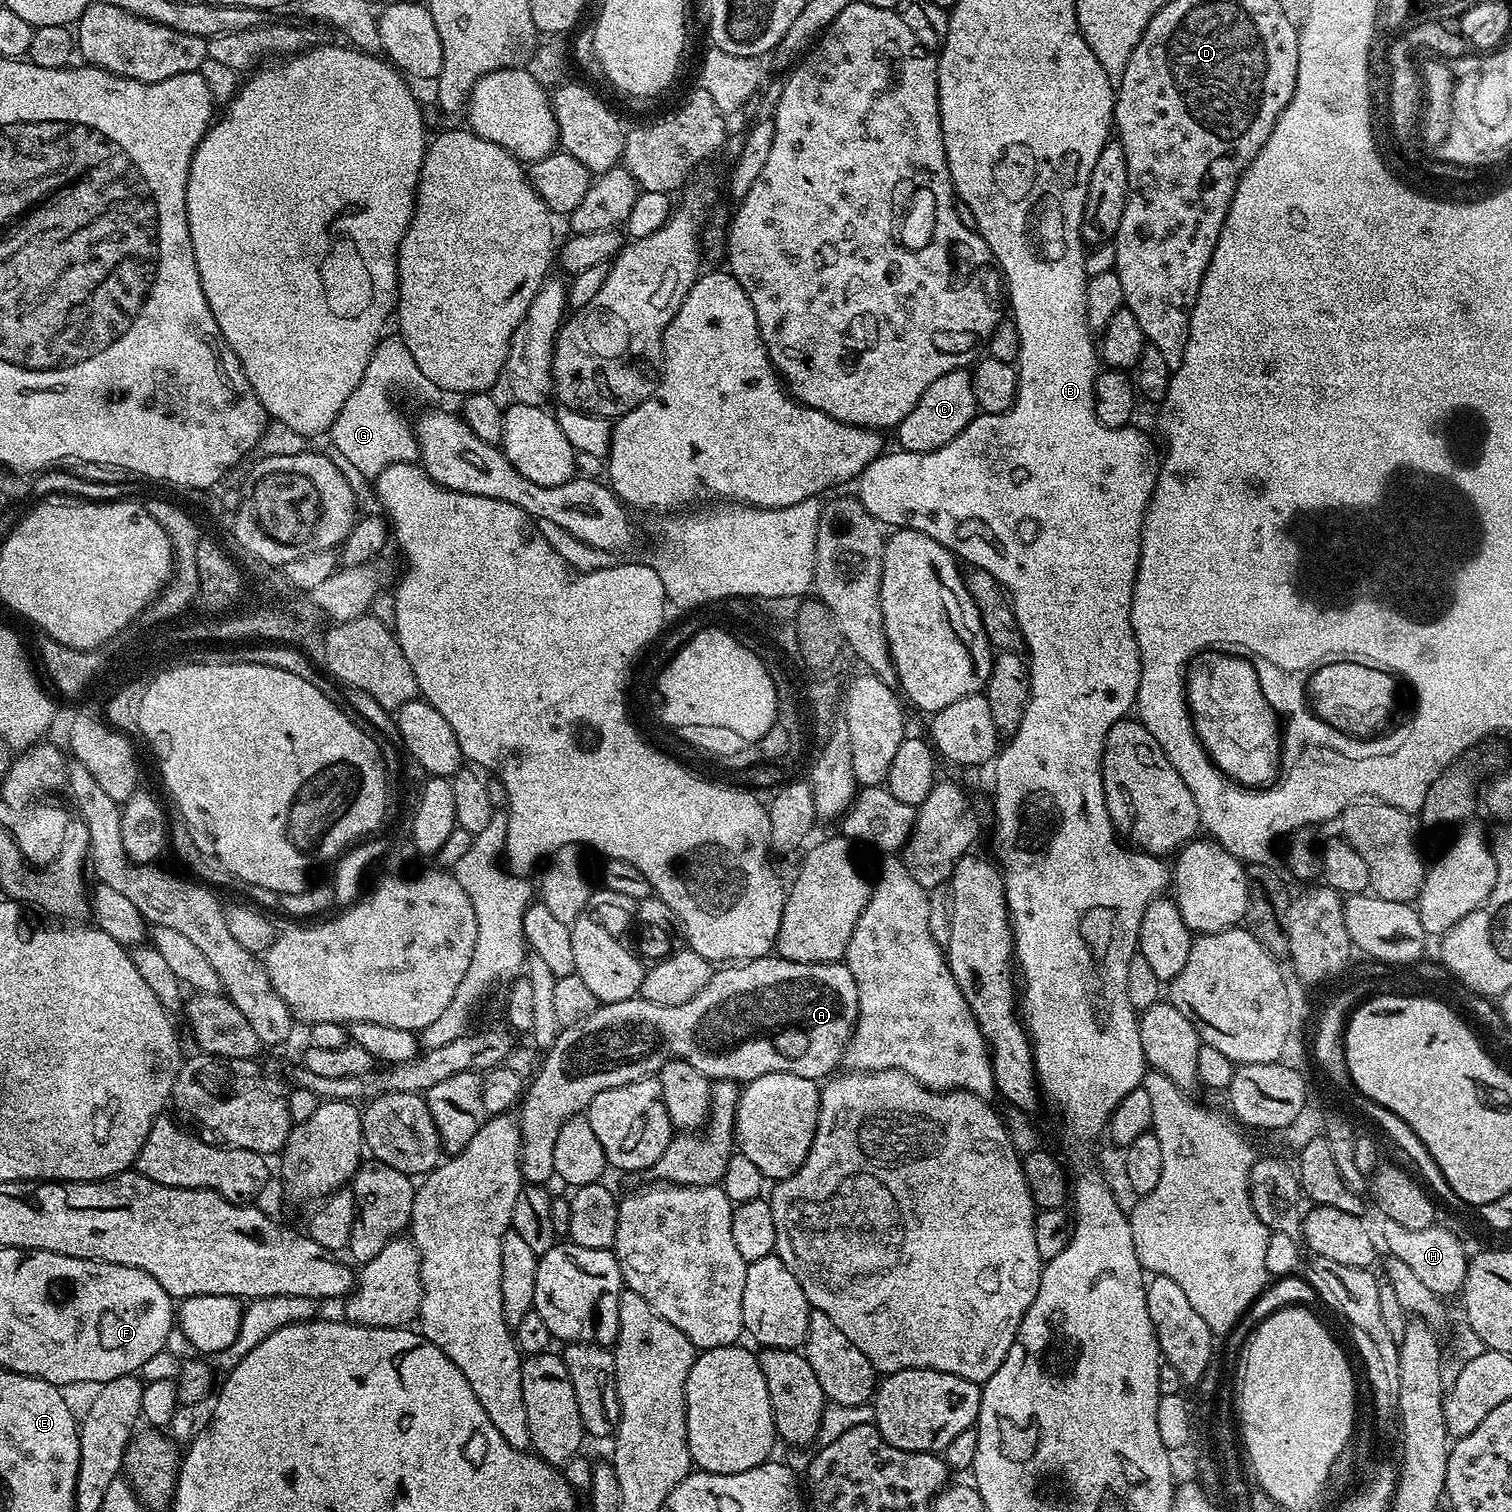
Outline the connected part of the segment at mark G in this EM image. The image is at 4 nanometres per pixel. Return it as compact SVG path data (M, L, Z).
M398 334L388 335L381 335L376 343L362 382L354 386L354 394L346 398L346 406L338 410L338 418L334 418L330 429L331 447L341 451L365 478L380 476L382 470L395 464L411 464L420 455L413 425L410 420L408 424L396 405L396 392L413 392L416 396L434 392L430 378L418 370L418 362L414 362L410 350L406 350L404 339Z

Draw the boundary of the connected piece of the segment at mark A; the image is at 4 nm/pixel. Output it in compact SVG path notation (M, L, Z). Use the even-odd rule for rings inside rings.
M769 954L749 960L747 962L736 962L731 966L724 966L721 970L713 971L710 982L690 1002L682 1002L682 1006L658 1006L654 1002L643 998L633 998L614 1002L613 1004L600 1004L586 1022L578 1022L569 1028L561 1028L556 1040L551 1048L543 1053L538 1067L527 1085L526 1091L518 1105L518 1123L520 1125L520 1175L527 1183L543 1184L549 1183L548 1179L554 1176L554 1142L558 1139L558 1130L570 1118L581 1115L587 1109L588 1103L602 1090L610 1090L614 1086L626 1086L635 1080L652 1078L659 1073L662 1065L668 1060L685 1060L694 1066L702 1075L707 1076L709 1081L735 1080L737 1082L747 1082L754 1078L762 1078L762 1074L798 1074L798 1078L810 1078L817 1082L831 1077L837 1071L836 1067L841 1067L844 1059L844 1052L848 1048L848 1039L852 1037L853 1030L856 1029L856 1019L860 1011L858 1010L858 986L854 982L854 974L850 974L847 963L833 962L830 964L807 964L806 962L790 962L783 960L781 956Z

